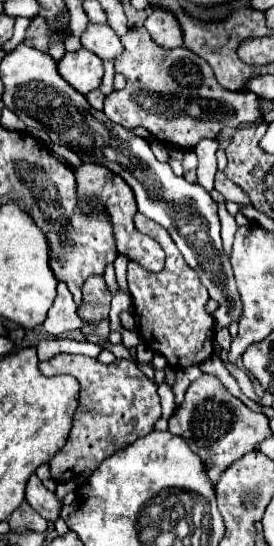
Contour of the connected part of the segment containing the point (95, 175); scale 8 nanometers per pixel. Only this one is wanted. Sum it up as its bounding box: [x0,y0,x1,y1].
[75,164,165,272]

